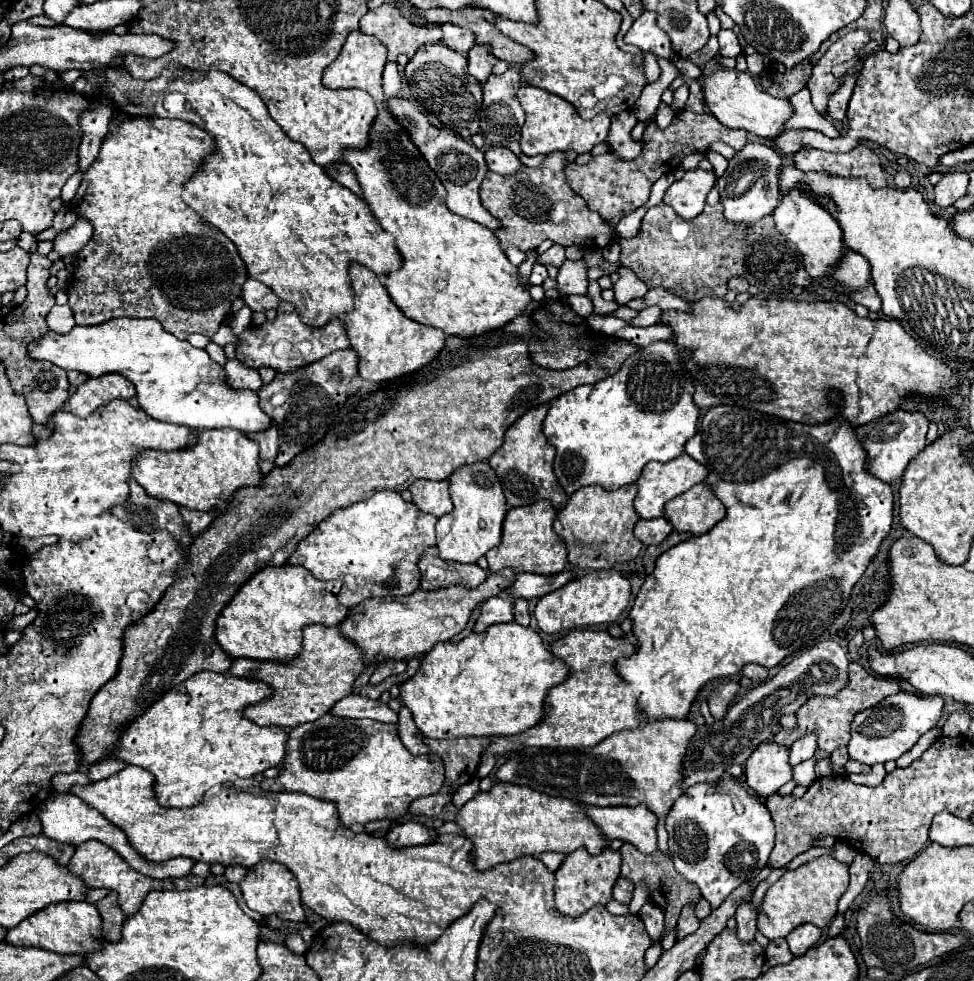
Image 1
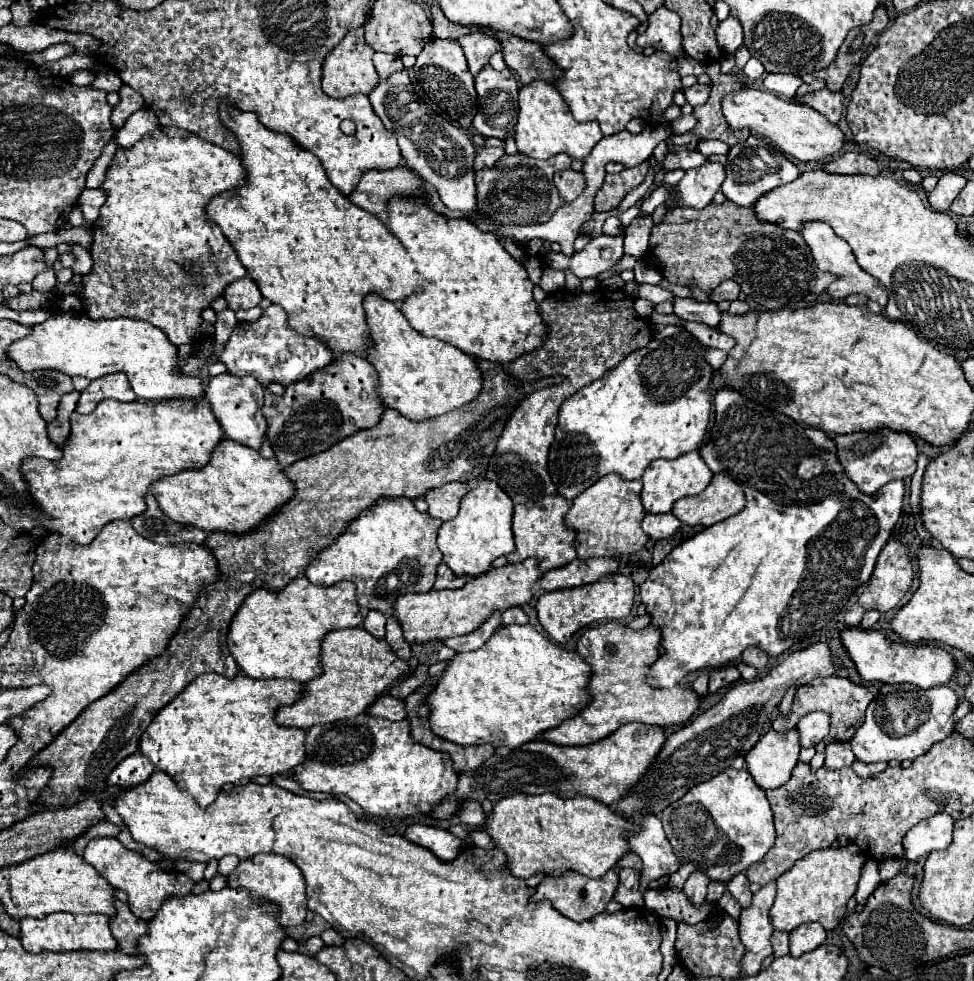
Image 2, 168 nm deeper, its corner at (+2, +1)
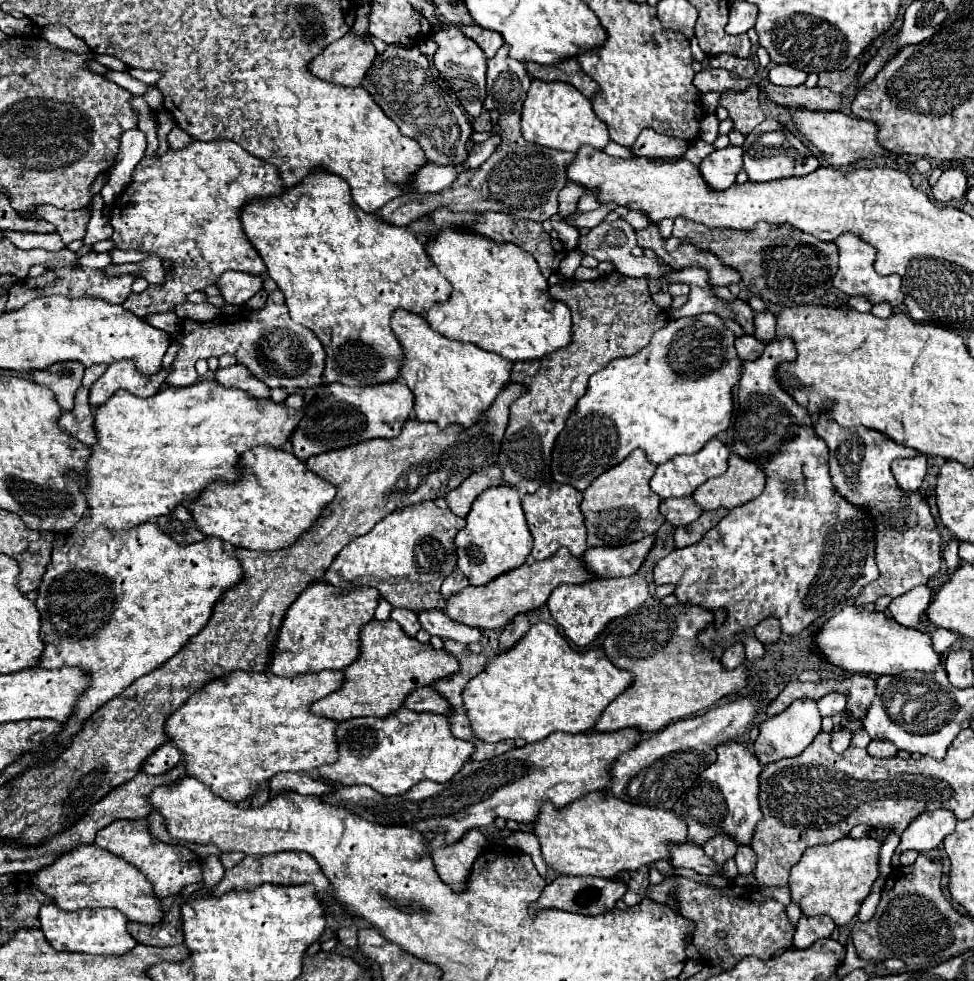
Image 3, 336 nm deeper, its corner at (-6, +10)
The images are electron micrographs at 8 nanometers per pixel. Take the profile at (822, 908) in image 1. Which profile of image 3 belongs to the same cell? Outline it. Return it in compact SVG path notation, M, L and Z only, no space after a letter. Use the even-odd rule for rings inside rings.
M865 836L865 838L841 838L839 842L819 844L805 850L803 858L791 868L791 898L797 902L807 916L827 914L835 920L837 926L849 924L863 900L869 896L873 882L879 876L879 850L881 842Z

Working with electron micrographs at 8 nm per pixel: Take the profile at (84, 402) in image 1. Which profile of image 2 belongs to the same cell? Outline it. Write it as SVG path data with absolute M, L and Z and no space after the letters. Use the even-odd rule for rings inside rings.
M111 373L107 377L99 377L91 381L83 391L77 403L77 413L93 413L97 403L103 399L117 399L117 401L135 401L135 393L127 383L125 373Z

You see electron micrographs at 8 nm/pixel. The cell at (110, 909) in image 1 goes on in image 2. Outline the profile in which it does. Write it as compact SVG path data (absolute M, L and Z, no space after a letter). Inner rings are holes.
M115 899L115 909L117 909L117 913L115 913L115 915L111 917L111 921L109 921L111 933L113 933L113 937L117 939L119 949L121 949L123 953L135 955L135 953L137 953L137 951L135 951L135 947L137 947L137 937L145 933L147 923L145 923L143 919L135 917L135 915L129 911L129 907L127 907L123 901L119 901L119 899Z

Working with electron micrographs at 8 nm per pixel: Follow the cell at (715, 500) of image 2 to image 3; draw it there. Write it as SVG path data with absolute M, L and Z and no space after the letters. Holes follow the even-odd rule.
M731 452L729 470L723 476L711 478L709 482L701 484L693 492L693 498L703 510L731 510L759 496L763 492L763 486L765 472L755 462Z

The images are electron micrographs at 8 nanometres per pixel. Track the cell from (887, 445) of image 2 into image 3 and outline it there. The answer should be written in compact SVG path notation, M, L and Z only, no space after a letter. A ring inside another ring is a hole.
M827 402L823 404L823 410L819 414L819 420L815 424L815 434L819 438L823 438L829 446L829 474L833 480L835 490L853 506L863 508L865 512L869 512L871 520L873 520L873 528L875 528L875 562L879 566L881 576L867 584L859 598L855 600L855 604L869 604L875 602L881 596L903 596L905 592L909 592L911 588L919 586L919 584L927 584L929 578L933 574L939 572L941 568L941 560L943 560L943 542L941 542L941 532L935 526L935 518L931 516L929 504L927 502L907 502L909 492L899 490L897 480L891 474L891 462L899 456L917 456L917 450L911 450L907 446L899 446L895 442L891 442L889 438L883 438L883 434L875 432L875 430L867 430L865 426L853 426L853 428L843 428L839 426L835 420L827 420Z

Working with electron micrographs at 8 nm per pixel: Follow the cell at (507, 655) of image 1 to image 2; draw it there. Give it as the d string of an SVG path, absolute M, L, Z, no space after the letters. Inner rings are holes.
M501 625L483 647L457 653L447 661L447 667L433 691L425 695L431 731L441 739L459 745L491 743L493 747L505 745L515 749L521 743L535 739L545 729L559 725L589 701L589 695L585 693L589 673L589 665L575 651L567 651L551 643L531 625Z

